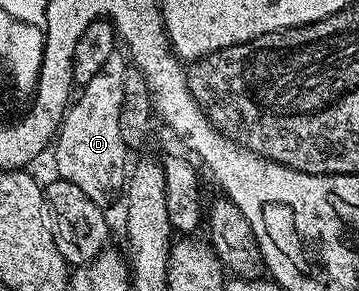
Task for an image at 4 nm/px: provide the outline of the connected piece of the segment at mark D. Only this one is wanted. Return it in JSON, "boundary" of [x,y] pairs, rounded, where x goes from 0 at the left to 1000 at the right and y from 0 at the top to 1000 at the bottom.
{"boundary":[[[331,179],[309,186],[304,206],[292,206],[292,234],[281,234],[281,247],[270,247],[270,261],[259,261],[259,275],[228,285],[223,309],[231,313],[223,316],[220,340],[214,340],[214,323],[206,347],[189,361],[175,416],[164,423],[162,450],[148,478],[156,584],[150,595],[167,612],[192,619],[192,632],[214,632],[214,646],[226,646],[226,660],[237,660],[237,674],[248,674],[248,687],[259,687],[281,711],[295,711],[298,694],[315,691],[329,667],[334,677],[359,608],[359,553],[354,557],[359,519],[337,481],[337,426],[331,423],[348,247],[357,234],[357,216],[348,199],[343,213],[337,186]]]}

